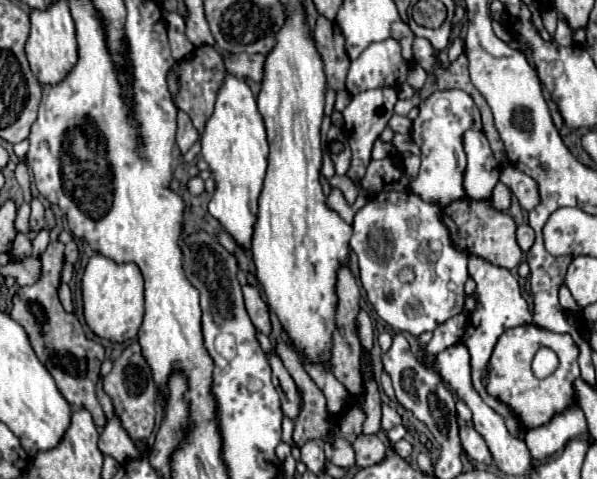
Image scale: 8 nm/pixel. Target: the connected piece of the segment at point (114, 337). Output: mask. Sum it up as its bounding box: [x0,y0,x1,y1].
[81,255,143,343]

